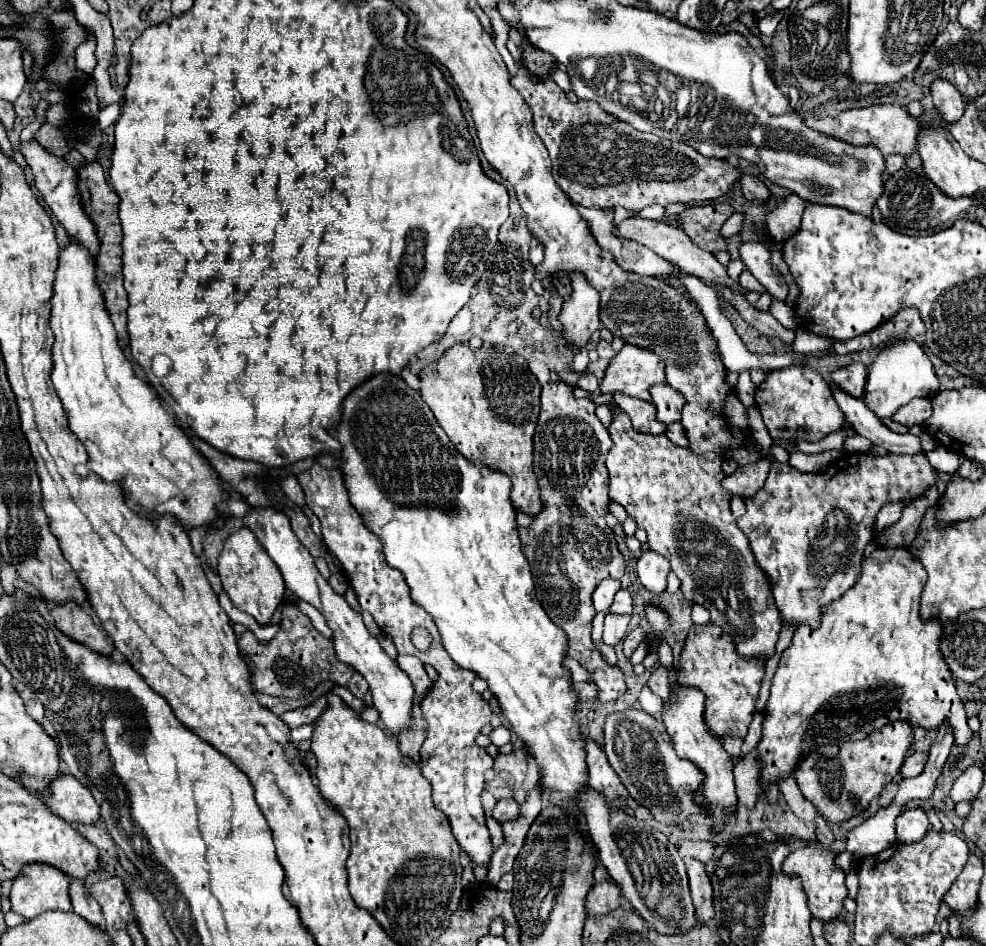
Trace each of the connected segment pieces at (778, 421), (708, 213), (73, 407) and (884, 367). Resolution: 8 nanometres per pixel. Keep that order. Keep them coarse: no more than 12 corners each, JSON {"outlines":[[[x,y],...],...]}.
{"outlines":[[[811,367],[769,371],[755,403],[773,439],[821,441],[845,423]],[[727,201],[687,207],[677,223],[709,251],[727,251],[721,225],[735,213]],[[69,239],[51,379],[129,505],[215,525],[229,495],[137,377]],[[889,343],[869,367],[863,401],[891,417],[939,393],[919,343]]]}

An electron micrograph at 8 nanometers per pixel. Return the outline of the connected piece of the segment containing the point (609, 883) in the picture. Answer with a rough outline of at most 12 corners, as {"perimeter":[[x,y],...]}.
{"perimeter":[[599,865],[587,895],[587,911],[603,915],[617,909],[621,889]]}

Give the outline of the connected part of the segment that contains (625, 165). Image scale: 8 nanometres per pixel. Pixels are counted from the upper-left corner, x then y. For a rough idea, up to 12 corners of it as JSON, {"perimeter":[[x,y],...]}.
{"perimeter":[[553,79],[511,83],[577,205],[707,203],[727,161],[641,133]]}

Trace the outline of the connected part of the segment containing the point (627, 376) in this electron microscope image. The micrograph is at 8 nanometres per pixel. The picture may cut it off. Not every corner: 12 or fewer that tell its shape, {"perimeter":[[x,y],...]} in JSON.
{"perimeter":[[629,343],[611,359],[603,393],[651,401],[665,365],[651,349]]}

